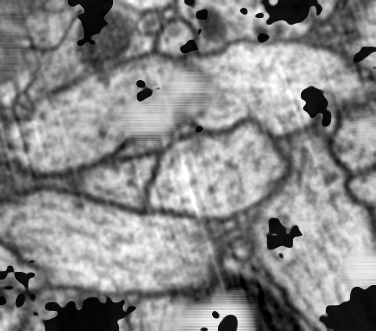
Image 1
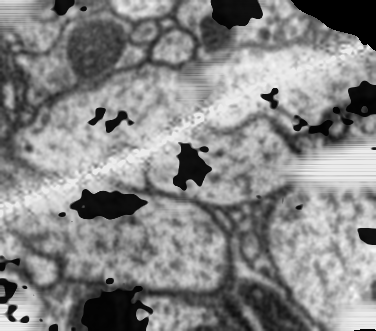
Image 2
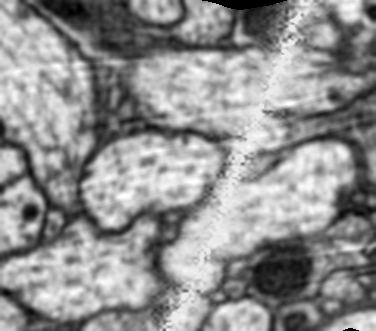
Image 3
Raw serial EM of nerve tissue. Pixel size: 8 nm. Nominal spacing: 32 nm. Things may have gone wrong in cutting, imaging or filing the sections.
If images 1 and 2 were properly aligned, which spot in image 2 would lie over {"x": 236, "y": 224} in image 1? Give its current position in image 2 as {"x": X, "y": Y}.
{"x": 241, "y": 217}

